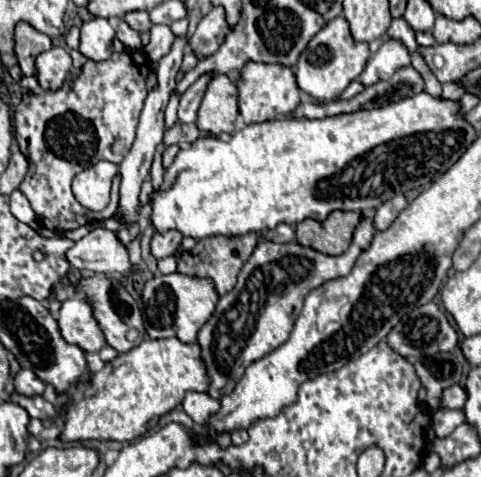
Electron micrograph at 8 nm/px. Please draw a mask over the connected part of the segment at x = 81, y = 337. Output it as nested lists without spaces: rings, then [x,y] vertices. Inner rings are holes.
[[[70,298],[62,302],[58,314],[58,326],[62,338],[68,344],[80,346],[84,352],[98,352],[106,342],[92,316],[90,304],[82,298]]]

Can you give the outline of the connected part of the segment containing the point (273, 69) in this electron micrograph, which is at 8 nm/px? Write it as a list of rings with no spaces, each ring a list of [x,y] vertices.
[[[246,62],[236,78],[236,86],[240,92],[240,114],[246,124],[280,120],[294,112],[300,104],[300,88],[296,78],[288,66],[282,64],[264,64],[264,62]]]

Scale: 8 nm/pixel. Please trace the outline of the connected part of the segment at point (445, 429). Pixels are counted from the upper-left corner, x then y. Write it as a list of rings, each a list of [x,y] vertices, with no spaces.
[[[438,410],[432,416],[432,428],[438,438],[446,438],[462,422],[464,422],[462,410]]]

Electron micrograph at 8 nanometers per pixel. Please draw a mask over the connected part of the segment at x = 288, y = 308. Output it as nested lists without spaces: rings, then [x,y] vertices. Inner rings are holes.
[[[362,216],[348,250],[340,256],[324,256],[322,252],[300,246],[298,242],[276,244],[262,240],[240,270],[234,290],[218,300],[212,318],[198,332],[196,342],[202,350],[200,358],[204,360],[206,374],[210,378],[208,396],[220,398],[232,392],[246,366],[284,344],[302,310],[306,294],[328,280],[348,276],[358,256],[370,246],[374,232],[372,218]]]

